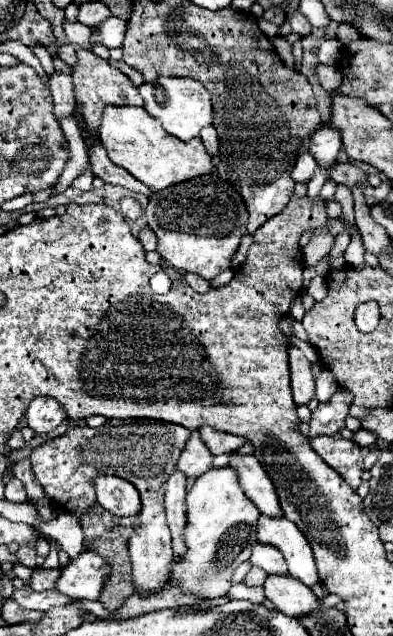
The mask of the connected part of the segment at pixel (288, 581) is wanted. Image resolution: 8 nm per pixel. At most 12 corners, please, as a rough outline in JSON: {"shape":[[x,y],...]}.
{"shape":[[291,575],[263,587],[275,609],[301,619],[319,609],[313,591]]}

